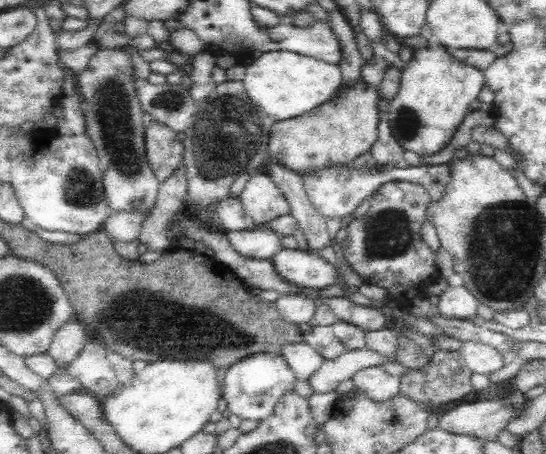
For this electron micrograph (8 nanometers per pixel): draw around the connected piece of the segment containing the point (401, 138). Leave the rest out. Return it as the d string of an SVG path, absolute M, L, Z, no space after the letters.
M429 39L428 42L430 43L428 48L415 49L412 52L411 61L401 70L399 89L397 95L391 99L387 113L389 129L400 147L422 157L431 157L449 145L465 114L470 110L470 104L478 99L485 83L484 72L457 61L436 39Z

